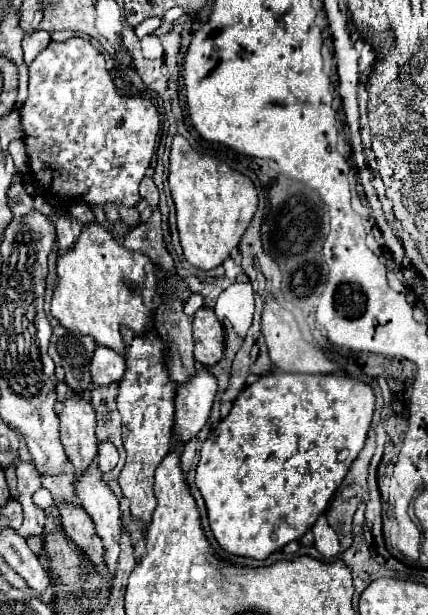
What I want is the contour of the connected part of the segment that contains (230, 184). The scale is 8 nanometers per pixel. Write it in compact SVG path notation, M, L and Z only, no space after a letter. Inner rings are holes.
M182 135L172 139L168 169L168 185L176 205L178 233L186 261L198 269L214 269L222 265L222 261L238 247L258 209L254 183L224 161L194 151Z

